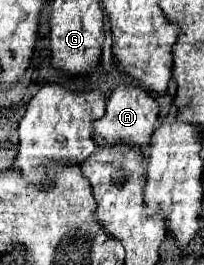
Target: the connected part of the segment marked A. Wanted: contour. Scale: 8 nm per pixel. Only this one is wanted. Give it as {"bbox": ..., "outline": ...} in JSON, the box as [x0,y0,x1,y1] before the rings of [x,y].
{"bbox":[93,83,159,147],"outline":[[[121,83],[109,95],[107,105],[105,105],[105,115],[101,119],[93,121],[93,137],[95,137],[97,145],[127,143],[127,145],[147,147],[157,121],[159,121],[159,105],[157,105],[155,97],[149,91],[139,89],[137,85]]]}

